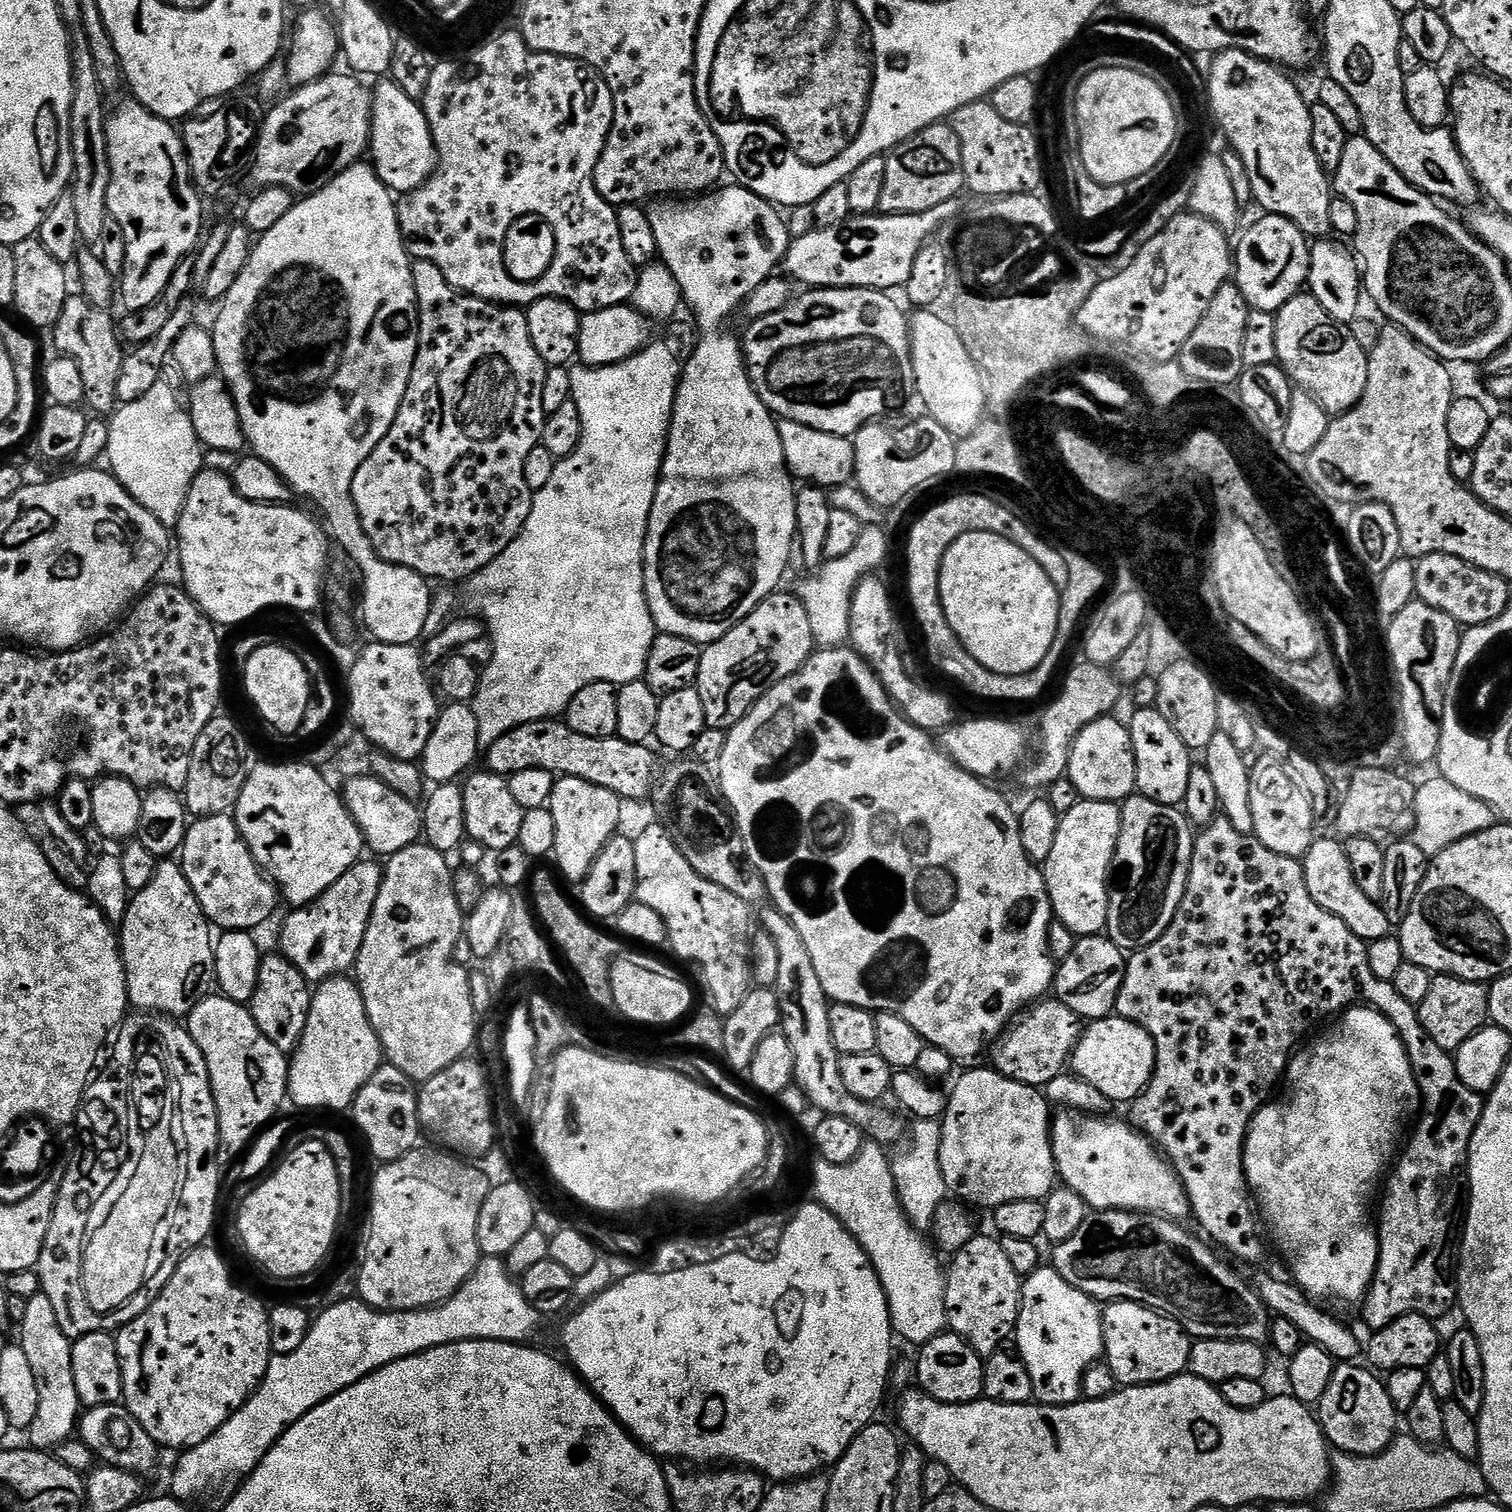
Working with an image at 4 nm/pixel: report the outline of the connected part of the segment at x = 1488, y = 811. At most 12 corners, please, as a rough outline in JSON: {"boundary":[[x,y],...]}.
{"boundary":[[1445,776],[1417,787],[1414,846],[1429,858],[1490,830],[1494,809]]}

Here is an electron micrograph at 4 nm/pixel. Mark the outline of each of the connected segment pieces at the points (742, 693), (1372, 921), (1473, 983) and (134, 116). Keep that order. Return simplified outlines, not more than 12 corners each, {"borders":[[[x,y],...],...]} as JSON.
{"borders":[[[777,590],[702,651],[709,728],[733,728],[812,657],[799,595]],[[1339,839],[1302,858],[1310,898],[1365,942],[1394,928],[1362,894]],[[1433,975],[1426,1034],[1456,1053],[1488,1023],[1487,983]],[[107,113],[118,300],[160,297],[201,243],[205,201],[177,125]]]}

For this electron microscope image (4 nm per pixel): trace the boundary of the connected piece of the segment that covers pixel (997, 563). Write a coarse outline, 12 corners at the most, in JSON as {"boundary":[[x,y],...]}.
{"boundary":[[962,534],[940,597],[998,674],[1044,661],[1061,589],[998,534]]}

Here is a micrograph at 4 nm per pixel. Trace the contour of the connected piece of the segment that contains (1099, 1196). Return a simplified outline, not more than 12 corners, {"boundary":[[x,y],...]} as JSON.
{"boundary":[[1052,1120],[1063,1187],[1089,1209],[1183,1221],[1188,1195],[1131,1123]]}

